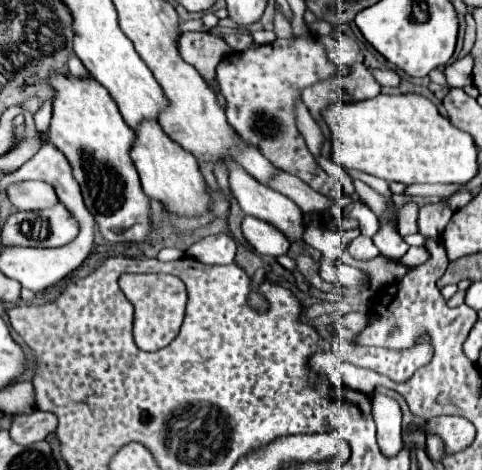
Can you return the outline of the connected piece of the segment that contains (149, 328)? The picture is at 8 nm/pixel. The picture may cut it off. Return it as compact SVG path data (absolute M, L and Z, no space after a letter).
M124 274L120 278L120 290L124 296L138 306L138 324L134 324L134 340L142 350L158 350L170 344L184 318L186 310L186 288L180 280L168 274Z

